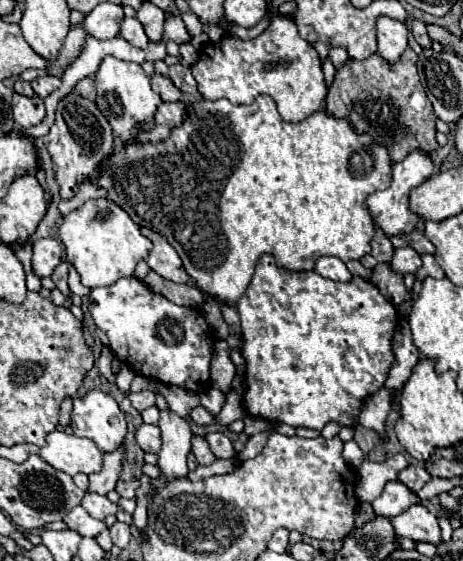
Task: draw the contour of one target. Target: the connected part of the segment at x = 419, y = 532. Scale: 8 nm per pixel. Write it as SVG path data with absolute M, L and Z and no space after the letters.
M414 505L408 511L404 511L402 515L392 517L390 521L396 529L396 535L400 535L400 537L408 537L416 543L420 543L420 541L434 543L434 545L442 543L438 519L424 505Z

